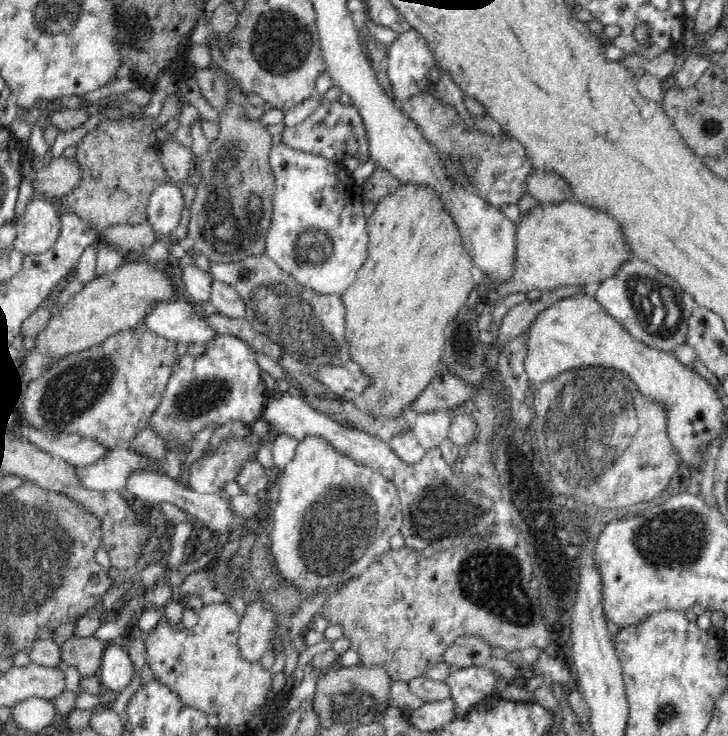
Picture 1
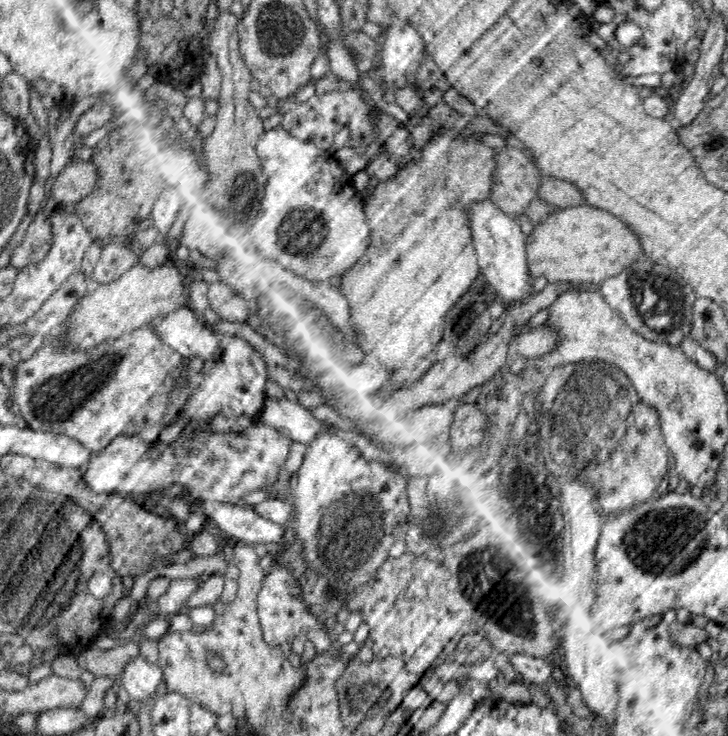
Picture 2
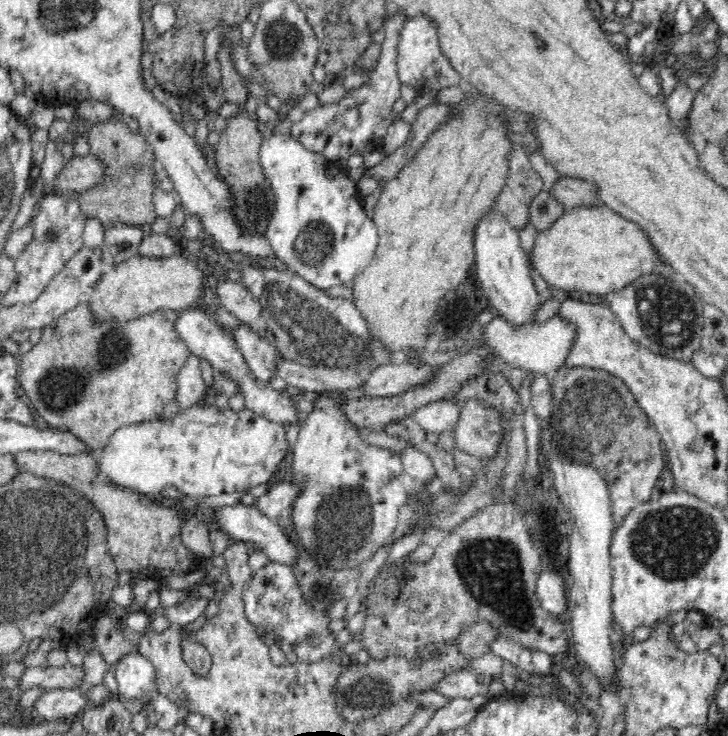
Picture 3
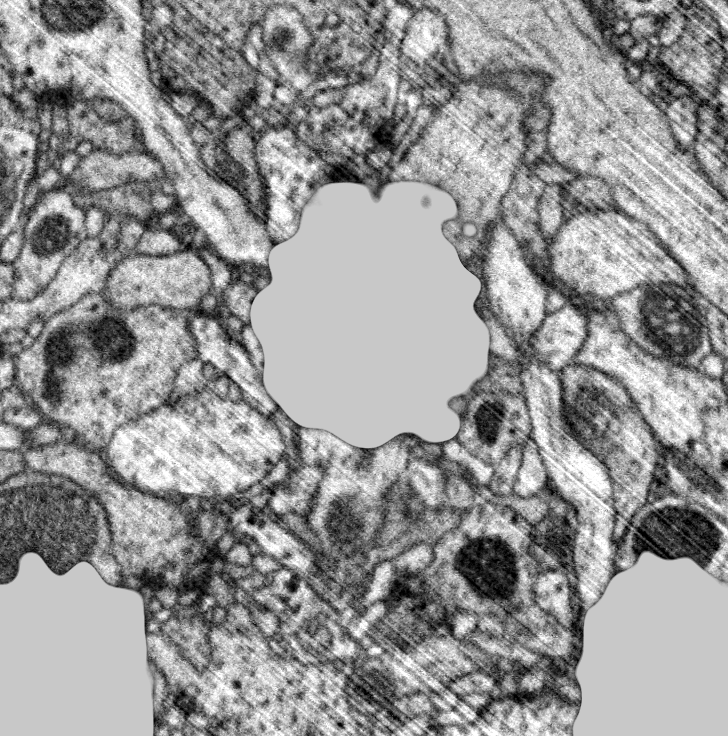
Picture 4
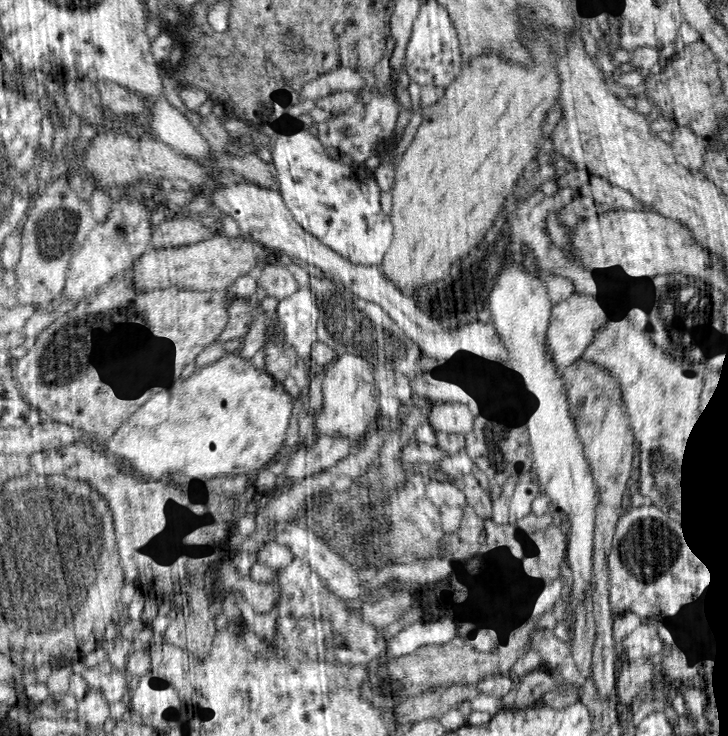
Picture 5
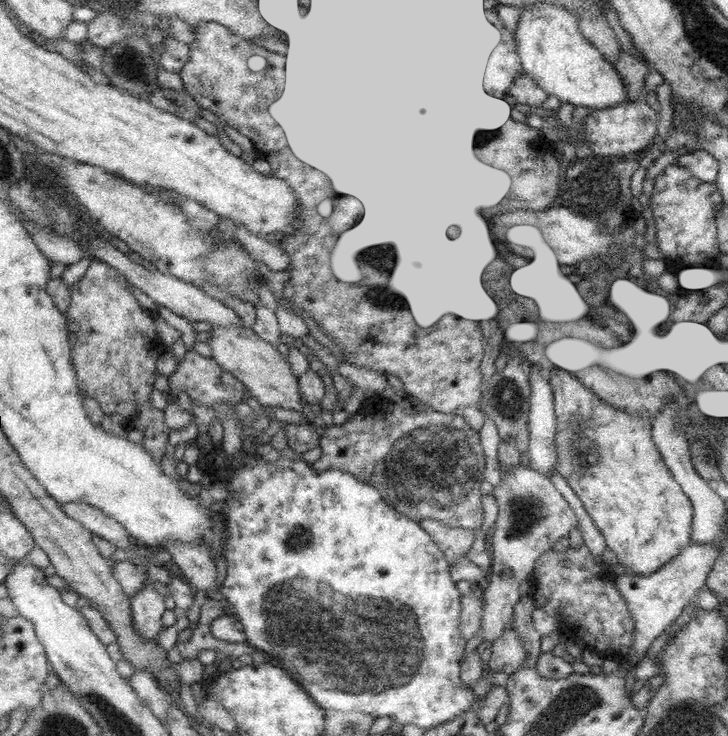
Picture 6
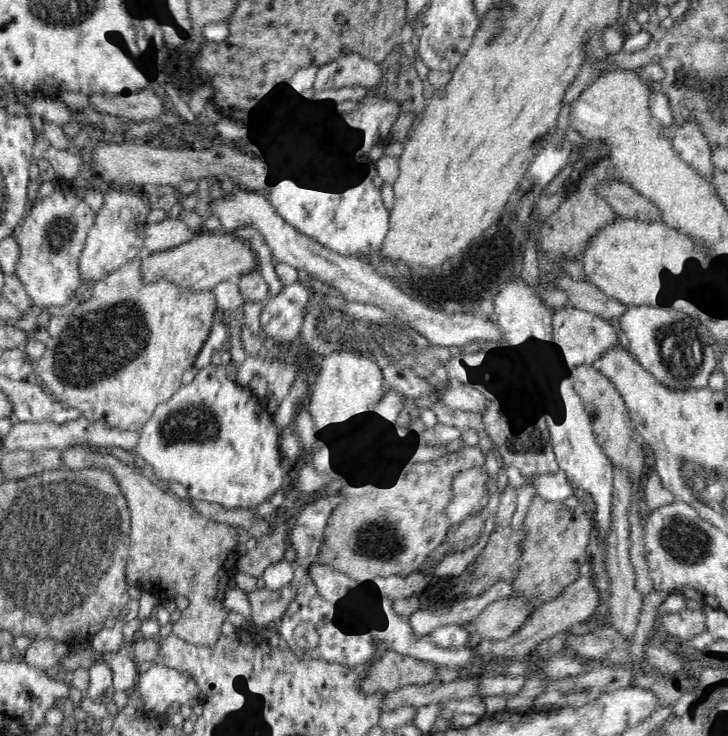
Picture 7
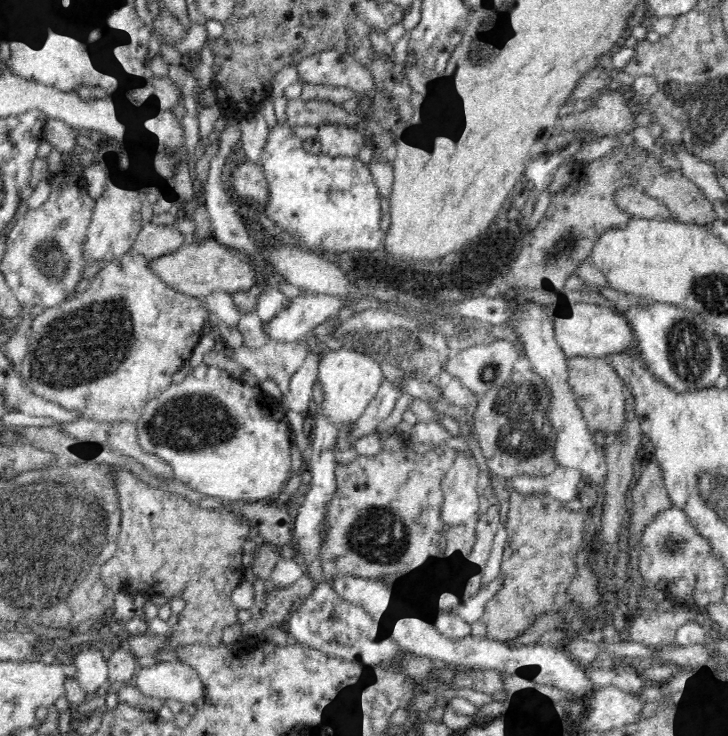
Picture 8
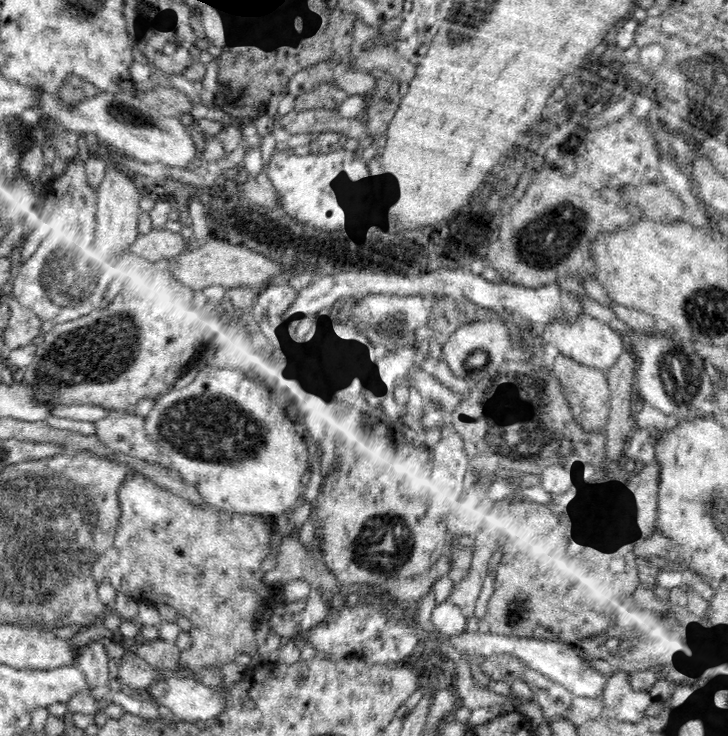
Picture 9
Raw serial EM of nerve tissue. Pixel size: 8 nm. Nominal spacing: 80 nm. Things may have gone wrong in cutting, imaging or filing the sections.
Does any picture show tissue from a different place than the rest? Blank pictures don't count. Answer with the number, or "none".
6

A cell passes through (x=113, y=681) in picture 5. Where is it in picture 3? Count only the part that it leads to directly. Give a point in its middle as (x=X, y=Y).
(x=52, y=678)

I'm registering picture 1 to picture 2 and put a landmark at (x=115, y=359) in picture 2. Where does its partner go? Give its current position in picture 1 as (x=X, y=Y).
(x=121, y=351)

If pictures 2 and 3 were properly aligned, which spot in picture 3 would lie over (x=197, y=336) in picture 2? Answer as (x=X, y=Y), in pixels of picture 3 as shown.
(x=203, y=331)

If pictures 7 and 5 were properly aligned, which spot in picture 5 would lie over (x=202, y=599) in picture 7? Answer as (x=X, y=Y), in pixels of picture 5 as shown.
(x=199, y=596)

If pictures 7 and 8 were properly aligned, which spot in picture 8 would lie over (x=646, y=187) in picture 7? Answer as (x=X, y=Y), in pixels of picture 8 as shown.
(x=641, y=188)

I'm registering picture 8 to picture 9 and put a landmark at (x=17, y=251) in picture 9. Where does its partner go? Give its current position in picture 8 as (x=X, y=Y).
(x=0, y=230)

